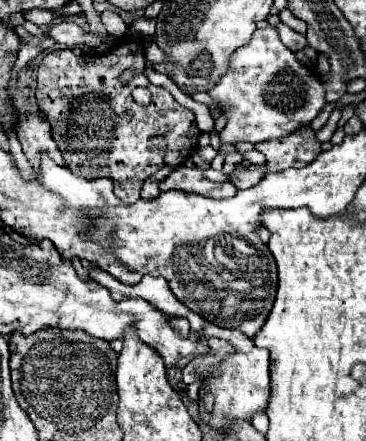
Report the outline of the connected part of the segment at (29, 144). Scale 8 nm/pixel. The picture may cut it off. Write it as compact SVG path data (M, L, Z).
M28 114L26 118L20 116L20 122L16 124L16 134L22 144L22 150L26 158L32 162L34 172L38 172L40 178L40 154L46 152L54 162L66 166L54 138L52 138L52 128L46 120L40 120L38 114Z

